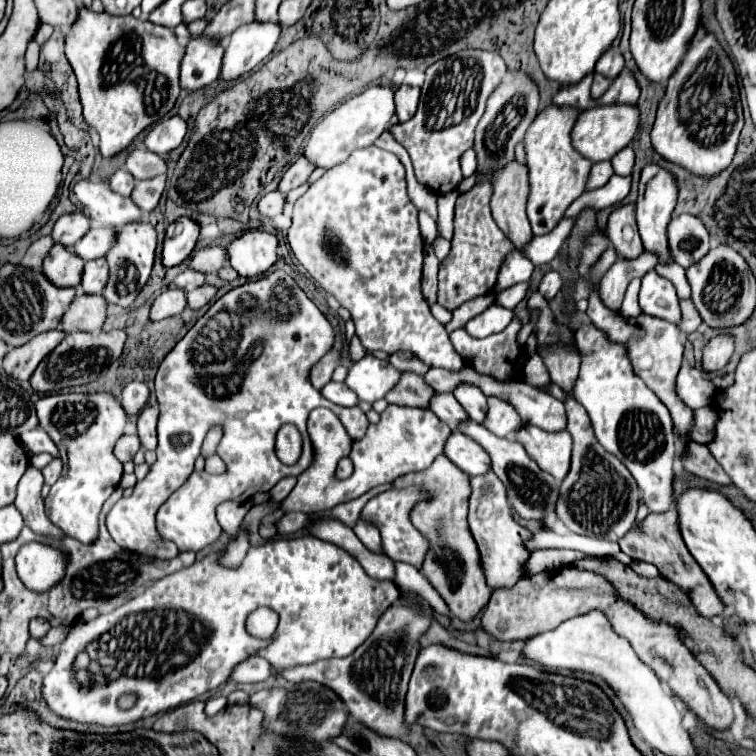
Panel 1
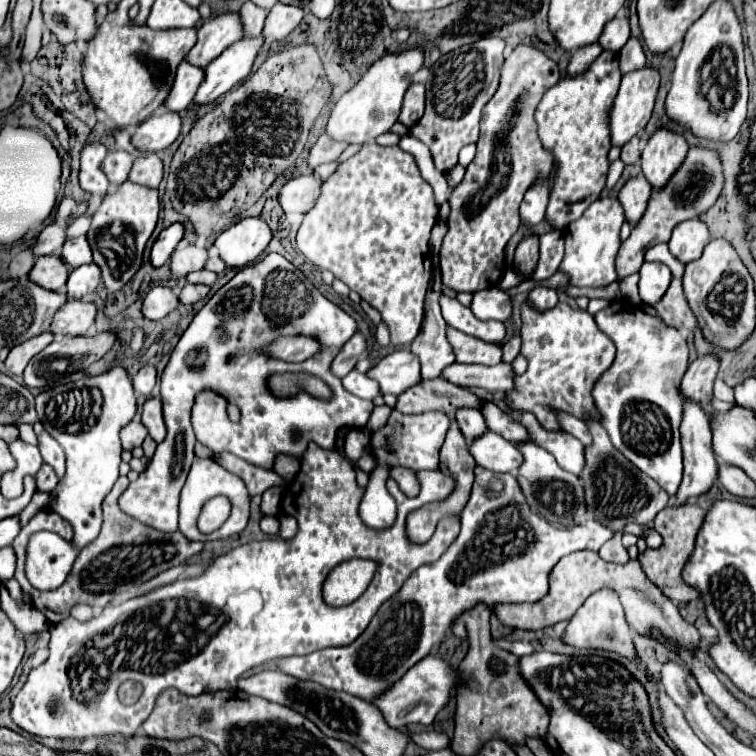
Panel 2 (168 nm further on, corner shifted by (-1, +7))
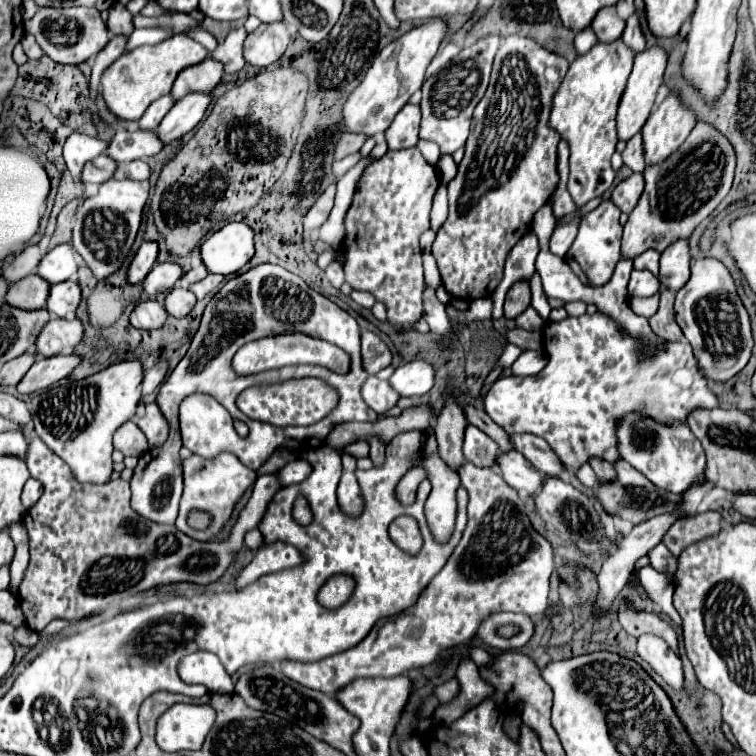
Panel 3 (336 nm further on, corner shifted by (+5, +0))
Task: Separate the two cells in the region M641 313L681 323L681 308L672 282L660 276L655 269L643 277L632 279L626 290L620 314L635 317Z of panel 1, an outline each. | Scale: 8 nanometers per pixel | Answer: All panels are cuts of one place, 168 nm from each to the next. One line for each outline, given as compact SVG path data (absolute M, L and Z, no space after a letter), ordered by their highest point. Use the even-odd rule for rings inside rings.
M655 269L641 277L639 306L641 313L673 322L674 325L681 323L681 308L676 289L672 282L660 276Z
M641 277L632 279L626 290L624 301L620 308L620 314L626 317L635 317L641 314L639 306L639 290L641 287Z

